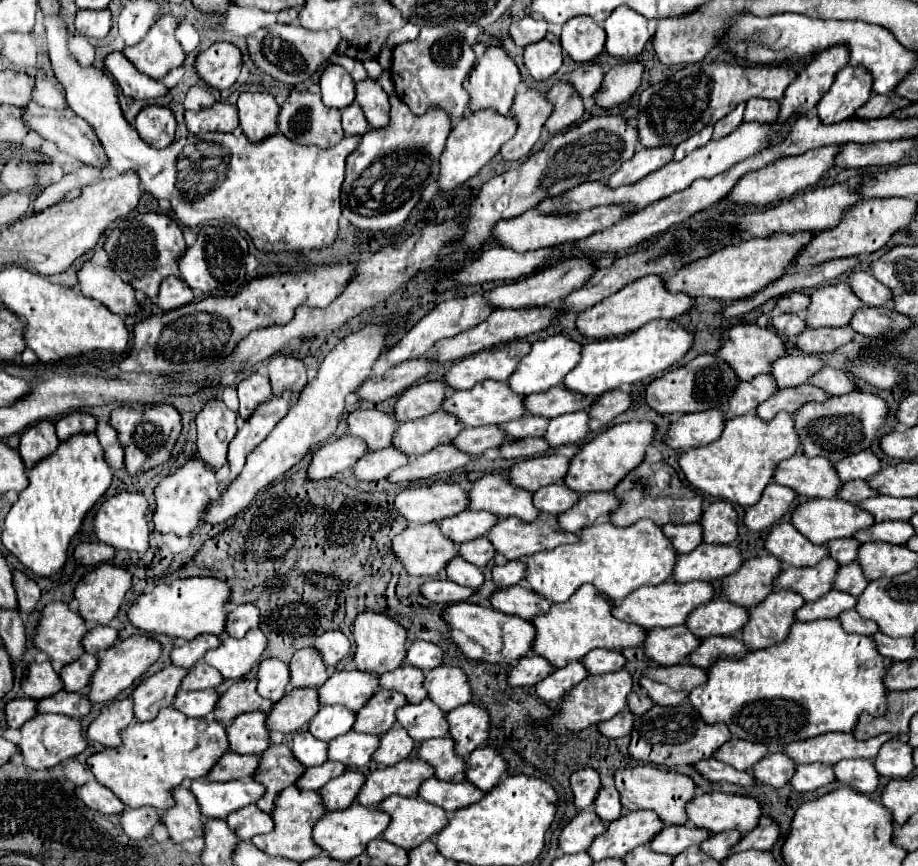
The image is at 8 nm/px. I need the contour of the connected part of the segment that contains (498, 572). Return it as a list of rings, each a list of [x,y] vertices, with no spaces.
[[[520,560],[506,562],[504,566],[494,566],[492,568],[492,582],[494,582],[496,588],[518,584],[520,576],[524,576],[524,564]]]

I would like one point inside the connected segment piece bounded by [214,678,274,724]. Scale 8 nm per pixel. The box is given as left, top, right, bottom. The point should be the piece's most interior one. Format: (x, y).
(241, 697)

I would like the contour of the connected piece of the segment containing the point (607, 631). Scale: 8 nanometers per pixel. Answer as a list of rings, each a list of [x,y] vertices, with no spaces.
[[[592,584],[580,586],[568,602],[552,604],[546,614],[538,614],[532,624],[536,628],[536,638],[532,642],[532,650],[536,656],[546,658],[554,668],[568,664],[570,660],[580,660],[594,648],[606,650],[622,650],[622,648],[636,648],[644,642],[644,628],[628,622],[620,622],[610,614],[612,602],[602,596]]]

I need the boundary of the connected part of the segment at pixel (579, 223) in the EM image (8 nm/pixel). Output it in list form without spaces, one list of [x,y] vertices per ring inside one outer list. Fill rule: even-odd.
[[[532,208],[516,218],[496,222],[492,228],[492,240],[498,246],[510,246],[516,252],[526,252],[526,250],[544,248],[550,244],[582,240],[584,236],[590,236],[592,232],[598,232],[600,228],[614,224],[616,220],[620,220],[624,216],[626,216],[626,212],[622,208],[592,208],[588,212],[562,212],[562,214],[544,214],[536,208]]]

